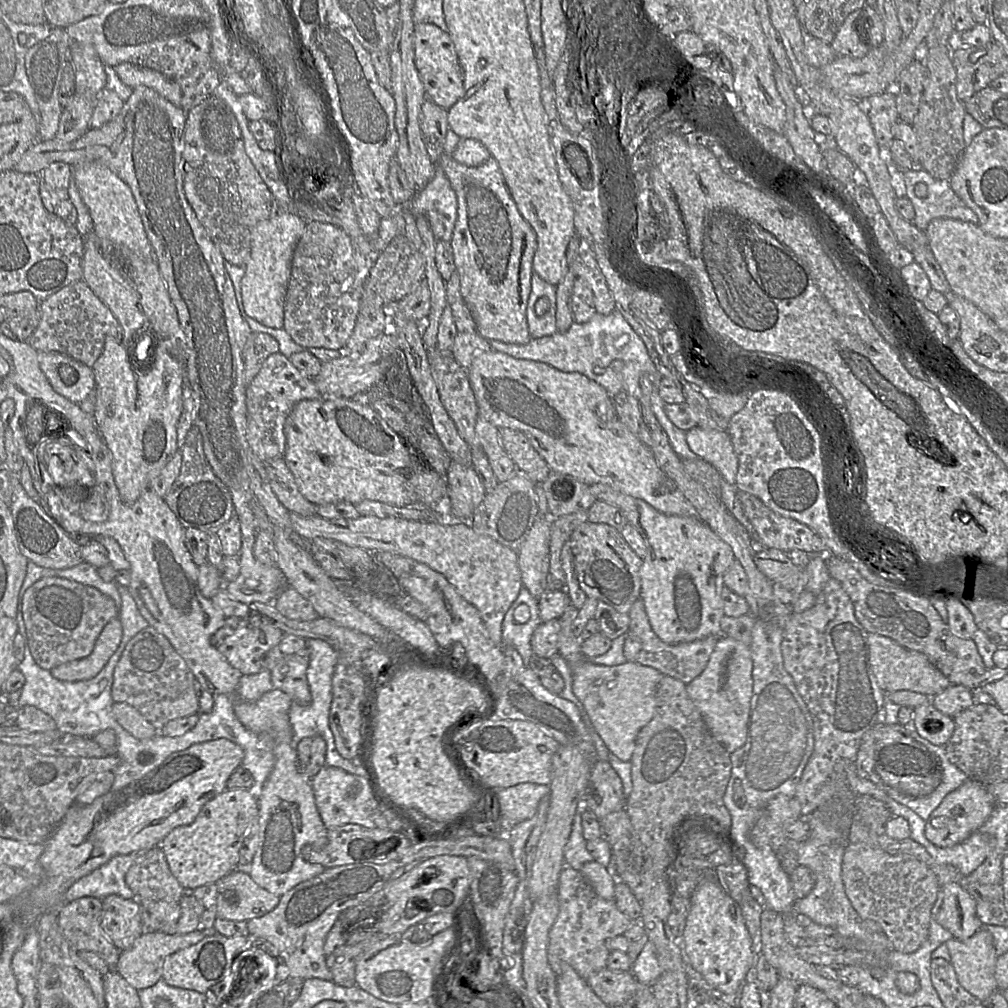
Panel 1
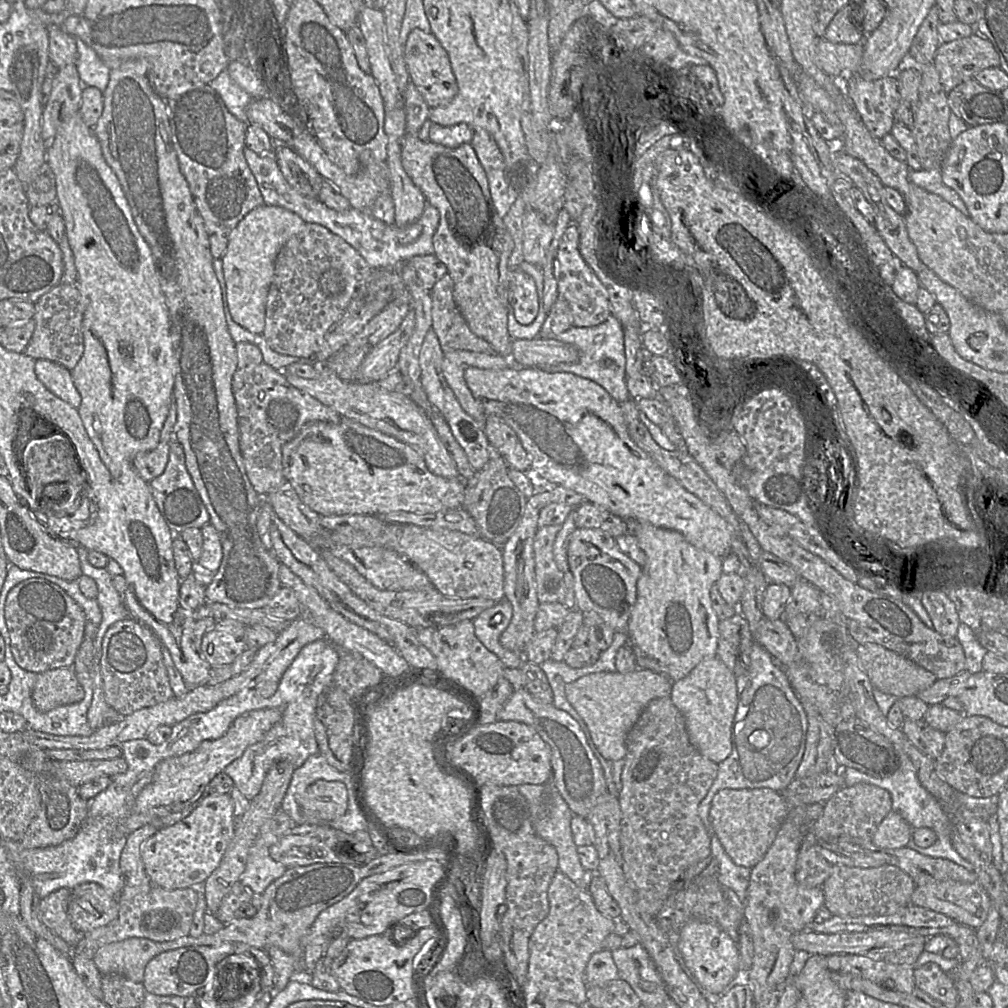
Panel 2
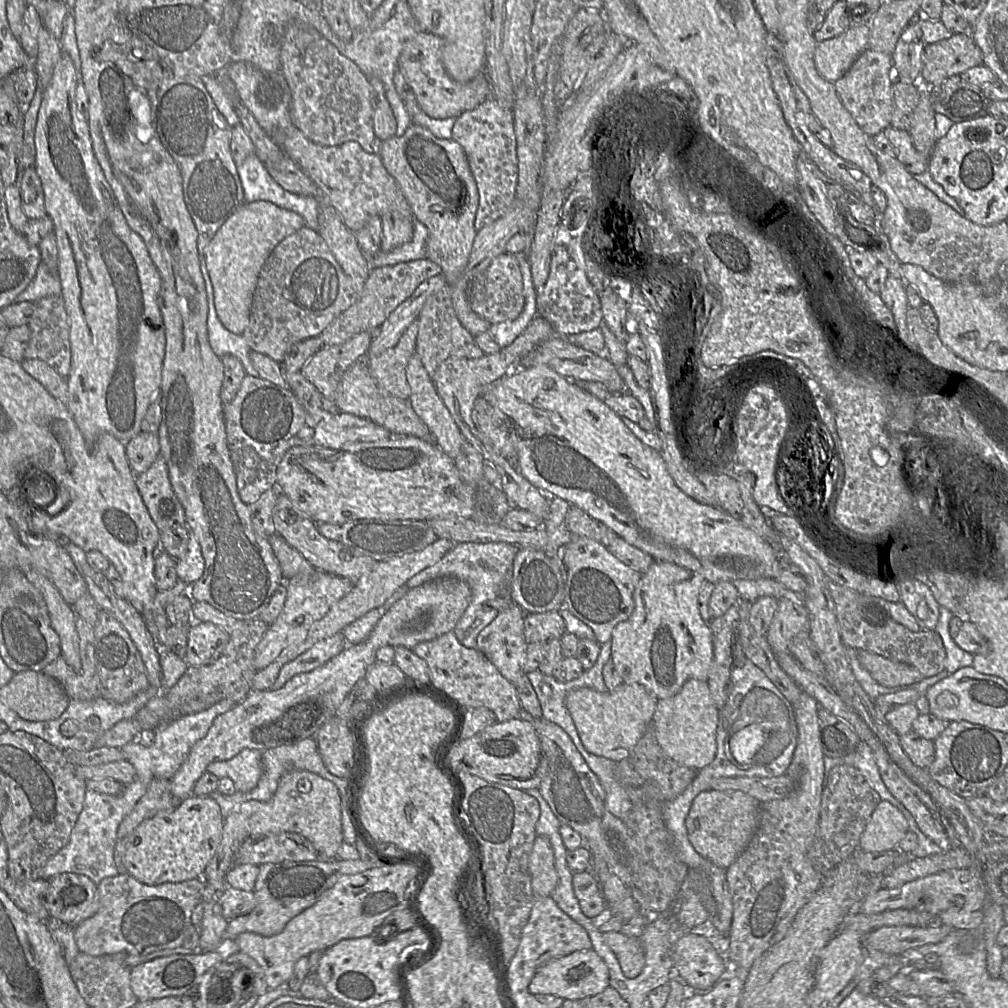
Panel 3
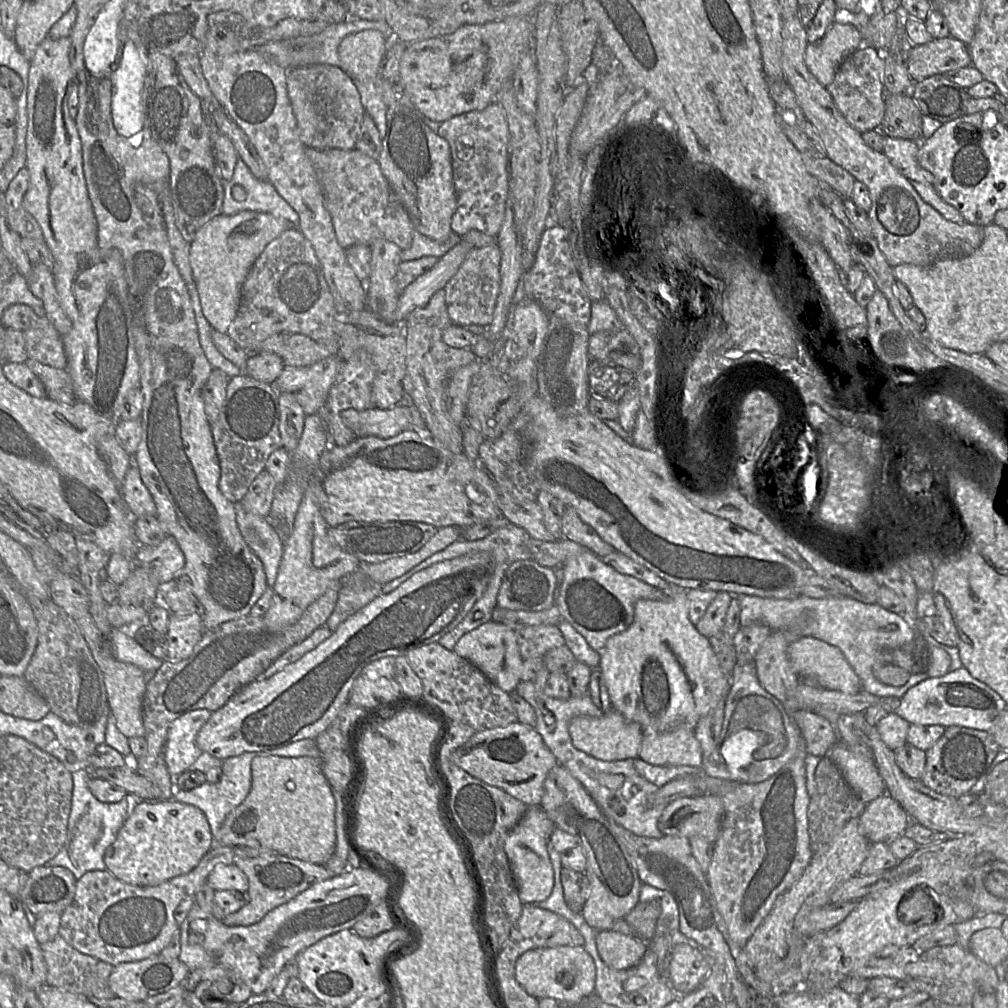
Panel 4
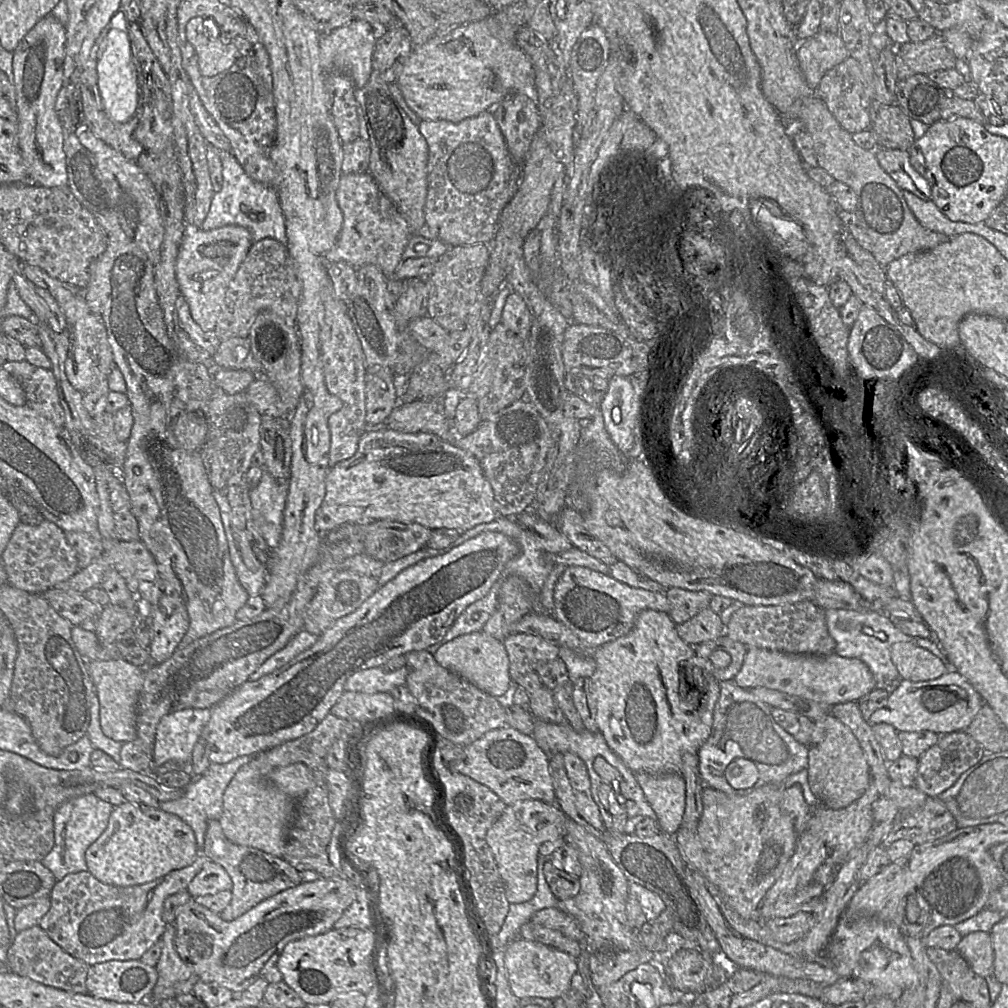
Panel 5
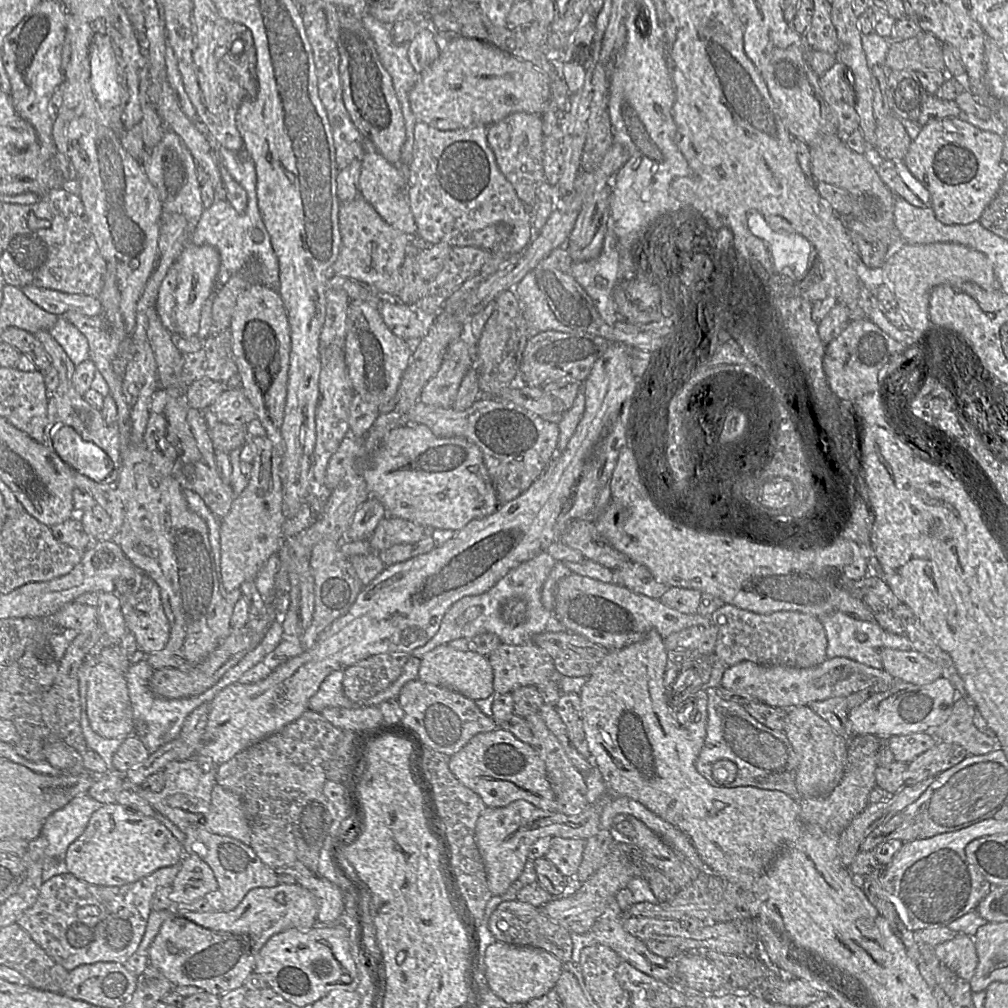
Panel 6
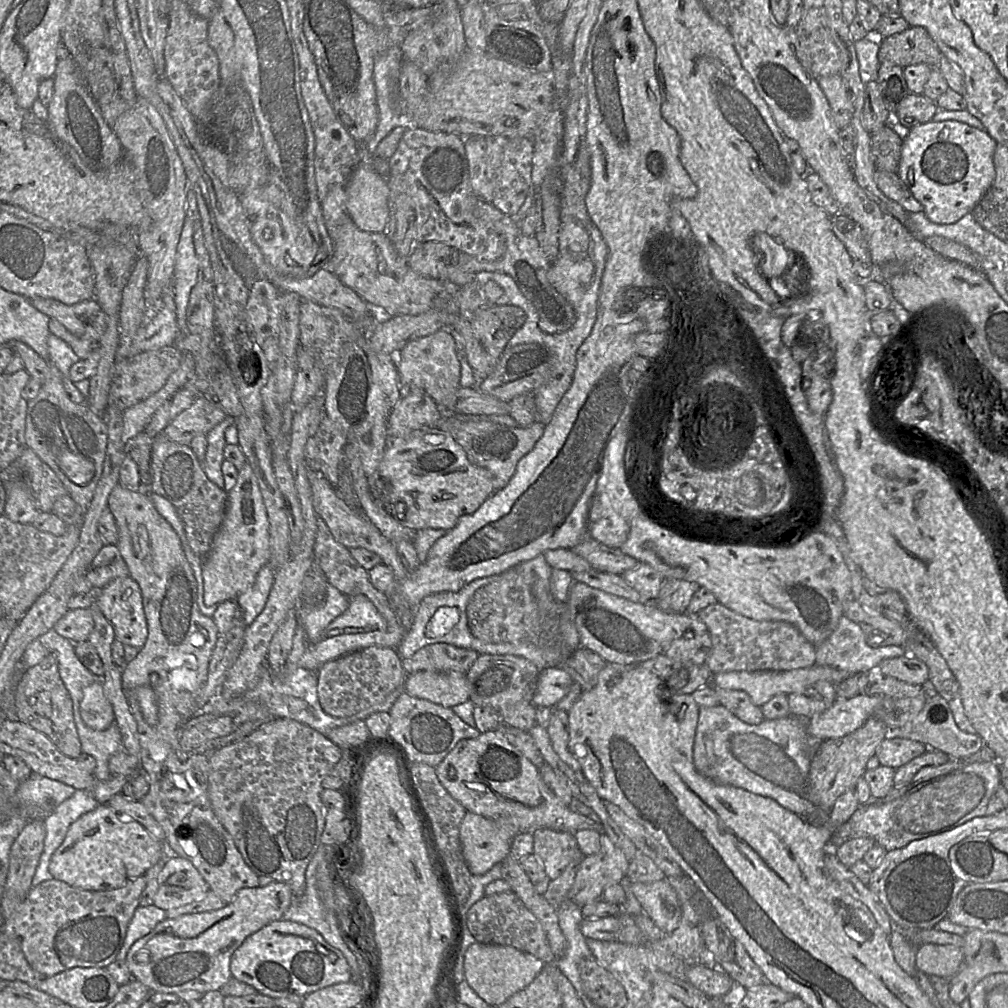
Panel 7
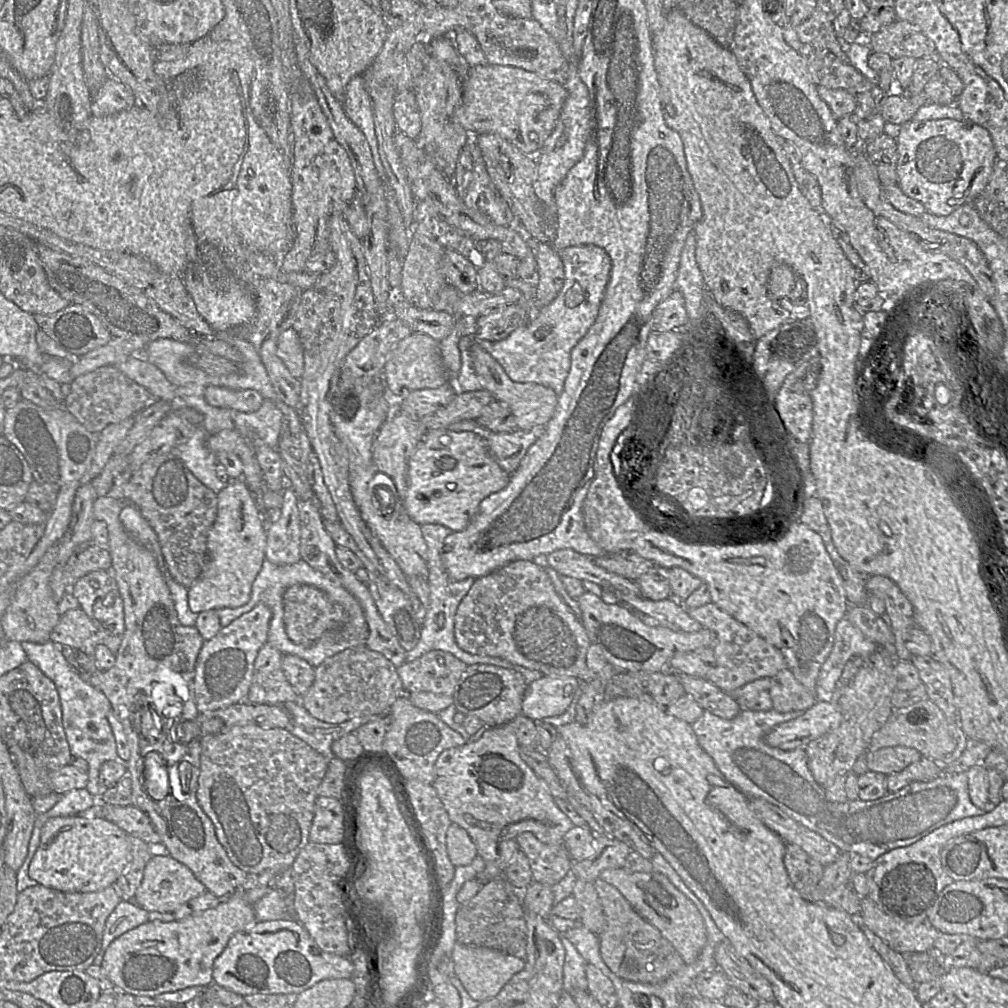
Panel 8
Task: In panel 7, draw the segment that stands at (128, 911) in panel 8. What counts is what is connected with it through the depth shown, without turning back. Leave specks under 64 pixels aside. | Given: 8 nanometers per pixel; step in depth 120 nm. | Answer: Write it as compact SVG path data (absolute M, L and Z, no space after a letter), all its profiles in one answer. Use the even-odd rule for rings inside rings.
M154 905L139 906L128 925L124 945L117 960L125 960L129 948L140 938L149 934L154 927L166 919L166 911Z

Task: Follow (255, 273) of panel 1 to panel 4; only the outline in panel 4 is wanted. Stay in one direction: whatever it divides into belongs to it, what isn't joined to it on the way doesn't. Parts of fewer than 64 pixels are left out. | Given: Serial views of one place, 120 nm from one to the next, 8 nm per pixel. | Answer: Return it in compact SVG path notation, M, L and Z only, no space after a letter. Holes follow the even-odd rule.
M243 210L232 215L219 215L197 232L190 243L189 263L199 294L202 312L213 331L227 333L239 308L243 282L255 260L271 241L292 227L294 225L290 221L274 217L269 213Z

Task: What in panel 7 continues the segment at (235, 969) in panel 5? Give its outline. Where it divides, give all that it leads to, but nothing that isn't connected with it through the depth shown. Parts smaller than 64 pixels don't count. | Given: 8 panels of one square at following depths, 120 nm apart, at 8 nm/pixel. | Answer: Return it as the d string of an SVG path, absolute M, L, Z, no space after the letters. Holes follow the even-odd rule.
M274 881L243 888L221 909L166 918L128 950L125 961L132 974L152 992L219 991L231 978L233 953L244 940L267 924L281 920L293 902L289 886Z

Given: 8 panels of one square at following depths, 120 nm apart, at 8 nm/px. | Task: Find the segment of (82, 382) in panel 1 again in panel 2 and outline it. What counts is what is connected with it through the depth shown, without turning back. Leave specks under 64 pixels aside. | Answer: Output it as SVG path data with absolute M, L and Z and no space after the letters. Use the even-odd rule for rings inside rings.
M37 359L35 361L35 373L53 394L74 408L79 407L81 396L73 383L70 370L52 361Z

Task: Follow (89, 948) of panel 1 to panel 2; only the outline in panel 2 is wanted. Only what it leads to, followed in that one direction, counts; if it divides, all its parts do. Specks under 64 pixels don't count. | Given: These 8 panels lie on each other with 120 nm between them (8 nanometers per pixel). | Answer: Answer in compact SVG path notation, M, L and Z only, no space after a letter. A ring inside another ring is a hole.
M62 888L40 899L37 914L48 929L74 947L83 934L74 928L68 916L69 896L70 889Z

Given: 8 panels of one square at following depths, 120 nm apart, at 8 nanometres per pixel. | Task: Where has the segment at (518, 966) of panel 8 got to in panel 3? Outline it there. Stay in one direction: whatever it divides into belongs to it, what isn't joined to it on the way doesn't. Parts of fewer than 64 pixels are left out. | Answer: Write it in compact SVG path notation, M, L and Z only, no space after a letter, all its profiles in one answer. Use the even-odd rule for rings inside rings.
M592 949L573 952L541 966L529 984L532 994L549 994L564 1000L584 1000L598 995L609 987L609 970L601 957Z

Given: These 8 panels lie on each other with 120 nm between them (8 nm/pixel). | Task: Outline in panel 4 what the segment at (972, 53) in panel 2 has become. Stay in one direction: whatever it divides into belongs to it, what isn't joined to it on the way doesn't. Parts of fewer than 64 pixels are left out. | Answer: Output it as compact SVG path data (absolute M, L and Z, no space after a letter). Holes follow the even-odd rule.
M951 36L933 39L925 44L913 46L908 56L908 74L914 81L921 81L936 74L946 74L971 65L968 46Z

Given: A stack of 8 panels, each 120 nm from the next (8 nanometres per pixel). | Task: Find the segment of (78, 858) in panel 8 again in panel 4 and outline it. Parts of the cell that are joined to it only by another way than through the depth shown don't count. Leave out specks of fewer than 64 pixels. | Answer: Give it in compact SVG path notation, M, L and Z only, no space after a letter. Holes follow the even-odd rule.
M175 800L134 801L131 811L119 830L114 843L106 850L106 871L118 880L139 887L156 886L193 870L214 846L209 823L201 810Z

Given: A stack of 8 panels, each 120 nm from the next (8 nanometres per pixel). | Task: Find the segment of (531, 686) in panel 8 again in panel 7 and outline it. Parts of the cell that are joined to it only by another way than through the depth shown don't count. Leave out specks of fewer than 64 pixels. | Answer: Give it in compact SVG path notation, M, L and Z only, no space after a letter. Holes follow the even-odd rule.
M560 667L540 671L531 703L535 707L554 708L569 692L573 678Z

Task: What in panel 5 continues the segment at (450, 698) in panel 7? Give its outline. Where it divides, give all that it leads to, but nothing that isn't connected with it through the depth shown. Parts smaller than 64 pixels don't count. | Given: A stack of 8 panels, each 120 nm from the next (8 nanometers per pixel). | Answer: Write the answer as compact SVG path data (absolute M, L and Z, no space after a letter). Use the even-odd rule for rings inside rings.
M482 630L448 641L433 653L433 656L442 667L495 697L502 696L512 682L509 674L509 658L503 641L487 635Z

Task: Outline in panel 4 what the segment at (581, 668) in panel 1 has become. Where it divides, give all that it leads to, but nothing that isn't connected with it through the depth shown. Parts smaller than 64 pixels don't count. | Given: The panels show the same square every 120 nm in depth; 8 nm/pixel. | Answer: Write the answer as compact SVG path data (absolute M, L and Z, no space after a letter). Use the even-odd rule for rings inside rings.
M613 709L605 712L601 717L578 716L573 718L569 724L569 734L577 749L604 761L638 757L643 740L642 726L625 719L622 714Z

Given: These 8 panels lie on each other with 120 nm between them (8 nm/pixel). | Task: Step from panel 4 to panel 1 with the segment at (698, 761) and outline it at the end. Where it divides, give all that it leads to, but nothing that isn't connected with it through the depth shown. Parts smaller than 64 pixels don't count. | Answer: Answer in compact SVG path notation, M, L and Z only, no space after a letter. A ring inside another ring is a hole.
M719 635L719 640L703 672L687 684L688 696L701 713L712 734L732 754L747 739L753 694L753 661L750 647L741 641Z

